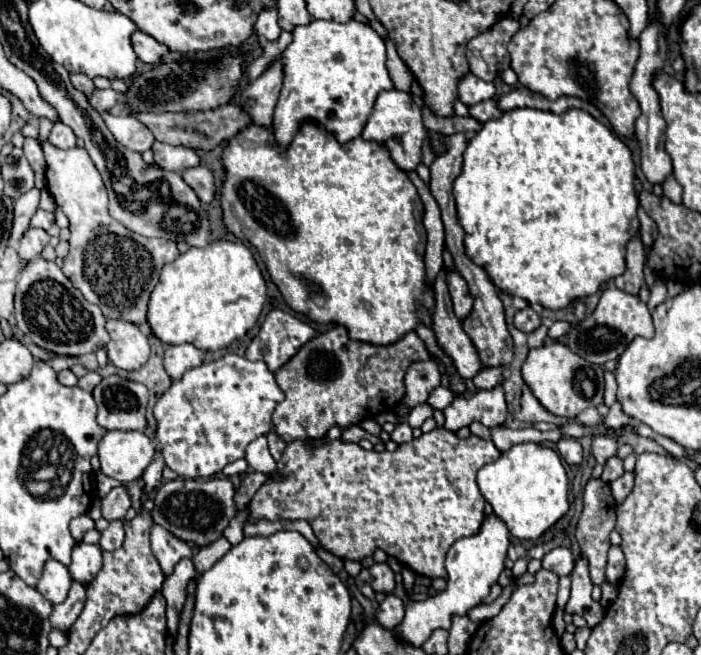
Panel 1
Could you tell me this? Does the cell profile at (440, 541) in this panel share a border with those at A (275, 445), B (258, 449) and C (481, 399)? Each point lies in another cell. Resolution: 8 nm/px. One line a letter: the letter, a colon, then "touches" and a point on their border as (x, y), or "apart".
A: touches (282, 453)
B: touches (275, 470)
C: touches (449, 430)

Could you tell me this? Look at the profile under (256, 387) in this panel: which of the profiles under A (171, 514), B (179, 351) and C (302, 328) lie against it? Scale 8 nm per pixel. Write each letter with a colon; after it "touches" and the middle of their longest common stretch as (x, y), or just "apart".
A: touches (199, 477)
B: touches (190, 369)
C: touches (259, 360)

